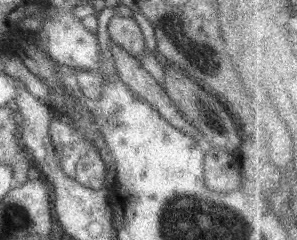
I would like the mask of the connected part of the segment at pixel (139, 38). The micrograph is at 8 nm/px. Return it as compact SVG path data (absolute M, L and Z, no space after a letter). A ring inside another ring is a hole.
M114 16L108 24L110 39L120 45L127 53L141 57L144 53L145 42L143 34L135 19Z

